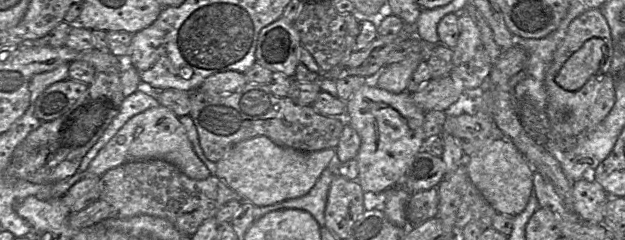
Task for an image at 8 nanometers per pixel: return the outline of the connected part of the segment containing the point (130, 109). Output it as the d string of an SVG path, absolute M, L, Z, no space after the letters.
M137 90L123 100L118 114L113 118L99 140L83 157L78 173L87 173L88 167L100 149L118 132L118 130L134 115L149 108L160 106L157 99L143 91Z

